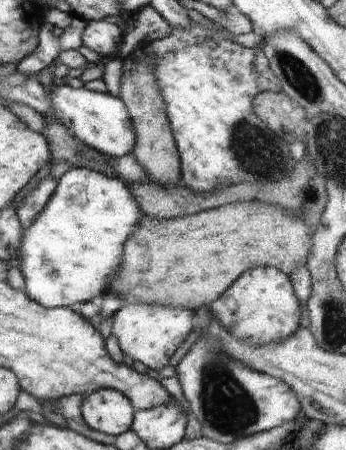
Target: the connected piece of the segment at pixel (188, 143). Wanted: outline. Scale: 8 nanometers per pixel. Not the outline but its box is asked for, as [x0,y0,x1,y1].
[147,21,296,193]

